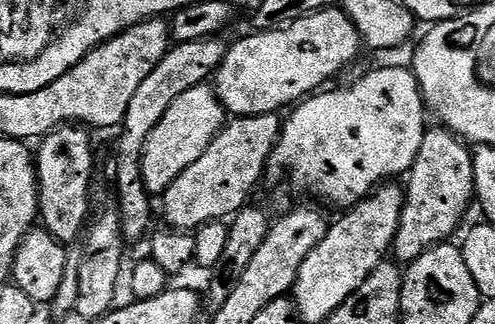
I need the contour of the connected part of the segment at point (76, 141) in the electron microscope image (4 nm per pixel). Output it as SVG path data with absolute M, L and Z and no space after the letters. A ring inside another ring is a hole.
M69 124L67 126L57 126L51 134L45 134L43 138L39 139L38 146L40 151L37 149L34 154L34 161L36 164L36 185L40 191L40 208L38 211L38 218L43 226L55 239L58 239L61 245L69 246L75 243L83 233L87 220L89 219L90 213L88 214L88 192L92 188L92 138L93 135L89 133L85 127L79 124Z

